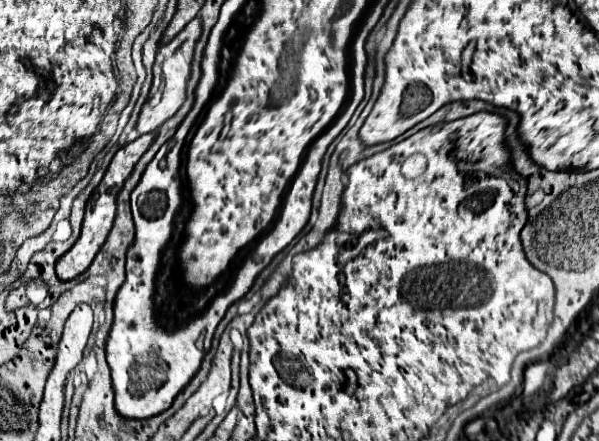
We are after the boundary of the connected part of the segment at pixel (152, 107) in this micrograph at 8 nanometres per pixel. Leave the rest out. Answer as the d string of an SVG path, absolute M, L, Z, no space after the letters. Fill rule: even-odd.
M192 19L168 45L158 49L158 57L154 61L154 79L152 79L152 87L150 87L150 93L148 93L150 101L146 101L146 105L142 107L142 111L138 115L138 123L136 123L138 135L152 133L168 117L172 117L178 111L178 107L184 103L186 81L188 81L188 75L190 75L190 63L192 63L192 55L194 55L194 45L196 45L200 33L202 33L200 19Z

